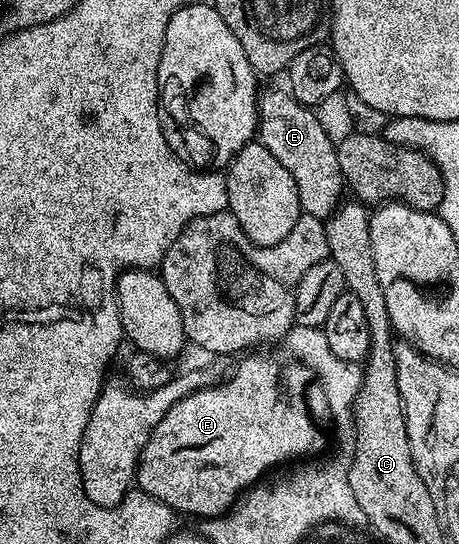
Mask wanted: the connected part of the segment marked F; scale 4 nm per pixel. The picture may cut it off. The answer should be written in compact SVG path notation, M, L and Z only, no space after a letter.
M263 352L240 357L228 382L195 388L192 394L184 393L179 402L161 416L161 424L153 428L149 444L145 444L139 457L139 466L135 470L138 489L168 506L172 512L215 520L232 509L244 492L264 481L268 477L267 470L282 462L294 463L324 453L322 450L327 442L307 411L307 367L298 360L282 362L259 353Z

